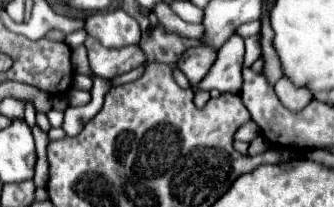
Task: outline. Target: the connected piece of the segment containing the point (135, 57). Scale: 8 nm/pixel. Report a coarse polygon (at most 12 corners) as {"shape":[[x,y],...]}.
{"shape":[[138,44],[104,48],[84,45],[96,78],[114,78],[146,62]]}

